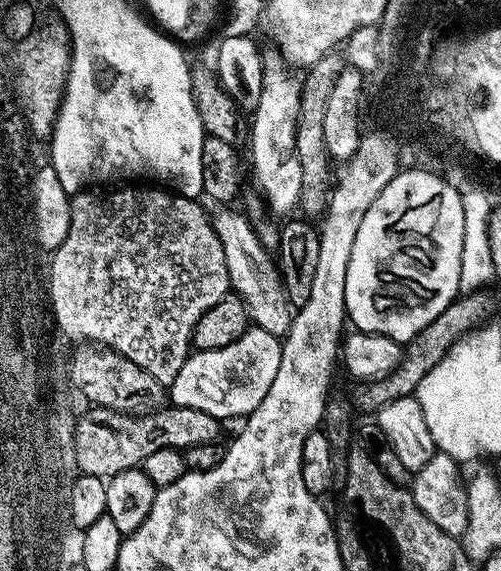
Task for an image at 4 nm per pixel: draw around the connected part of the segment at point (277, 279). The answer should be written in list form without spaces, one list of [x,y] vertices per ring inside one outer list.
[[[225,206],[221,212],[213,212],[211,219],[213,229],[219,234],[223,242],[223,256],[227,258],[227,274],[229,287],[241,297],[245,309],[249,312],[249,319],[256,327],[267,330],[267,334],[278,338],[284,337],[289,331],[295,311],[289,303],[285,287],[281,285],[281,274],[278,265],[271,257],[270,249],[264,248],[257,236],[257,229],[245,216],[232,212],[232,207]]]

